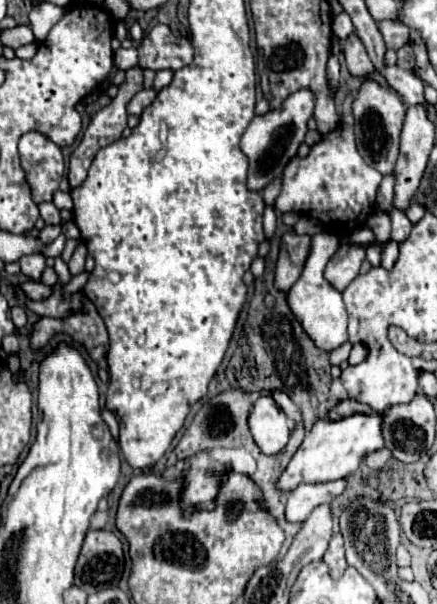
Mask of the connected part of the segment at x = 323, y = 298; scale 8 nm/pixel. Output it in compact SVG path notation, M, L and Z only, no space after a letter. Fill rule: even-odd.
M317 233L311 237L311 251L305 261L301 277L295 281L295 285L287 293L287 303L293 311L293 315L299 319L307 335L313 339L313 343L323 351L333 351L341 347L347 341L347 311L341 299L341 293L335 291L323 277L323 269L327 261L337 253L339 239L331 233Z

